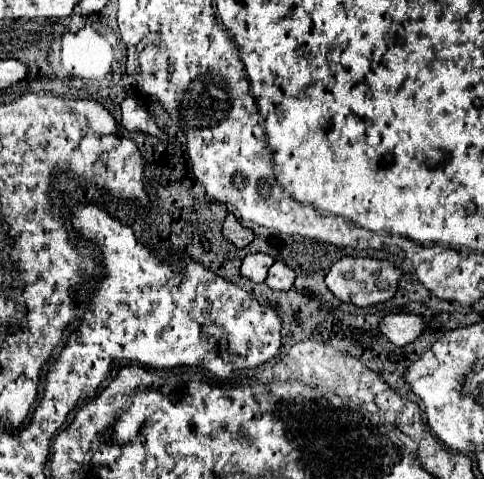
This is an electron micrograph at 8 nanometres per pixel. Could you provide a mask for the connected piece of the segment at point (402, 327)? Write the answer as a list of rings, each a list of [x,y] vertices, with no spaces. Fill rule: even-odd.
[[[389,314],[379,322],[379,330],[395,346],[407,346],[419,338],[419,334],[425,330],[425,322],[415,314]]]

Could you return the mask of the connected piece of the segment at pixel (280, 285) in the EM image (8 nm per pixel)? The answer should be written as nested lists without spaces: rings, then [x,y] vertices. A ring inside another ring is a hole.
[[[277,260],[271,268],[269,268],[269,276],[265,280],[265,284],[273,290],[289,290],[293,286],[295,280],[295,272],[281,260]]]

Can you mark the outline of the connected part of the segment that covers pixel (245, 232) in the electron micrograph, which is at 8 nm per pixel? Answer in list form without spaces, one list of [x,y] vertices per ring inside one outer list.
[[[227,214],[225,222],[223,222],[223,236],[235,244],[237,248],[245,248],[247,244],[253,242],[253,230],[245,228],[239,224],[239,220],[233,214]]]

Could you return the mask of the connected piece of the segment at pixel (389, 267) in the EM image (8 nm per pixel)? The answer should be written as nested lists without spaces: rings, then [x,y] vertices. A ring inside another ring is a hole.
[[[343,256],[331,266],[329,274],[325,276],[325,284],[343,302],[349,302],[355,306],[373,306],[379,302],[387,302],[395,296],[399,278],[401,278],[401,268],[397,268],[395,264],[387,260]]]

